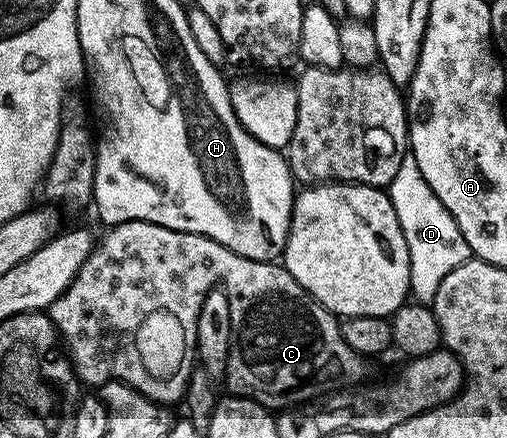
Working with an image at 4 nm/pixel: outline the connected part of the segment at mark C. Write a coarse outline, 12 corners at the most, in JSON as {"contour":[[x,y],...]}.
{"contour":[[133,220],[48,309],[85,385],[163,406],[200,302],[232,306],[224,384],[281,410],[367,361],[281,263]]}

